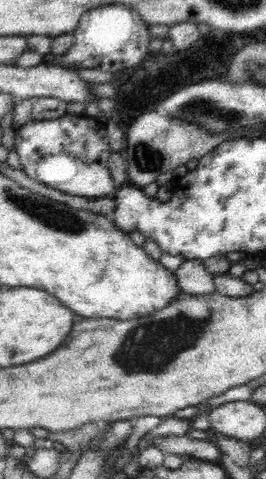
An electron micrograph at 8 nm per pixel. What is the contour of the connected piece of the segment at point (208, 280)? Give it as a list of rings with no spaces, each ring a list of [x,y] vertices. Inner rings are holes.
[[[185,259],[174,273],[182,292],[195,296],[216,292],[213,275],[205,269],[201,259]]]

